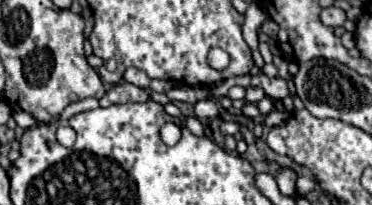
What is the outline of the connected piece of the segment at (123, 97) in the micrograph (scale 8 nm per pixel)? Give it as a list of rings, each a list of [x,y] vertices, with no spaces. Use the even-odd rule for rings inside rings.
[[[122,81],[122,83],[118,83],[118,85],[112,85],[112,87],[104,93],[104,97],[100,99],[100,105],[102,105],[102,107],[108,107],[110,103],[128,103],[128,101],[144,103],[144,101],[148,101],[148,99],[150,99],[150,95],[148,95],[146,89],[140,89],[140,87],[132,85],[132,83]]]

